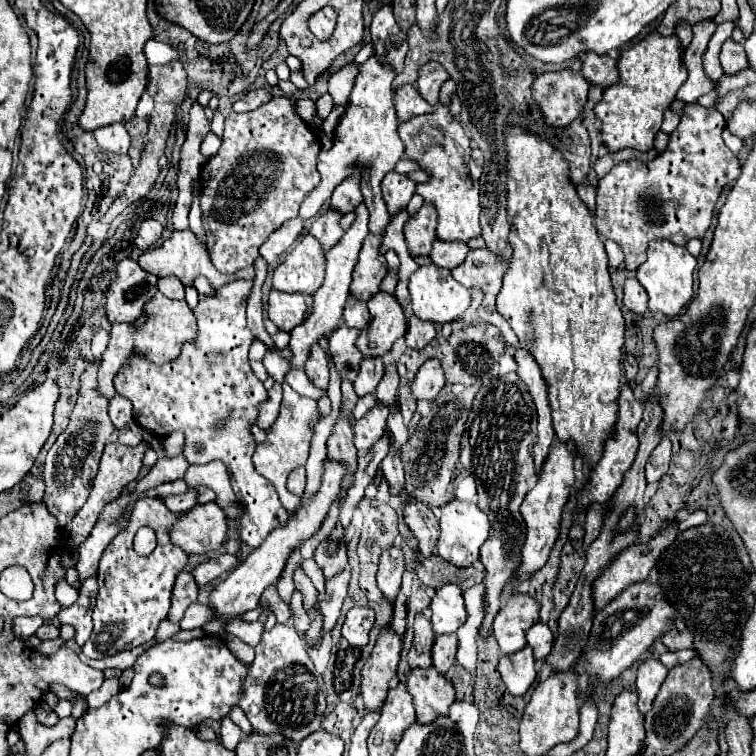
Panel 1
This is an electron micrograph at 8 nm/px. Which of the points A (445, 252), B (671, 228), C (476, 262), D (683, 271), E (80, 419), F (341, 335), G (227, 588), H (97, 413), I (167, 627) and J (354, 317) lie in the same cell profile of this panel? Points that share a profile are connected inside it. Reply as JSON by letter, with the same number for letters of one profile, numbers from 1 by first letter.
{"A":1,"B":2,"C":3,"D":4,"E":5,"F":6,"G":7,"H":5,"I":8,"J":9}

